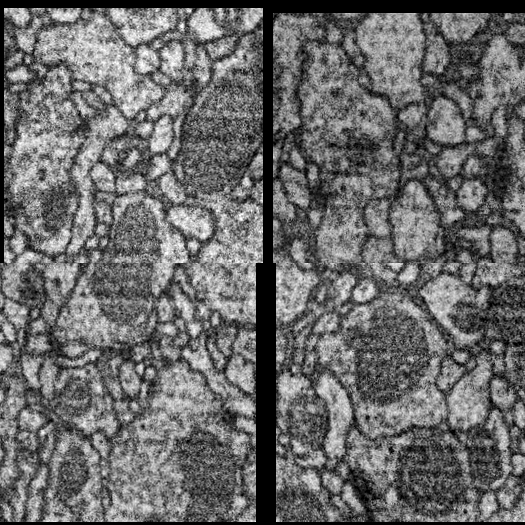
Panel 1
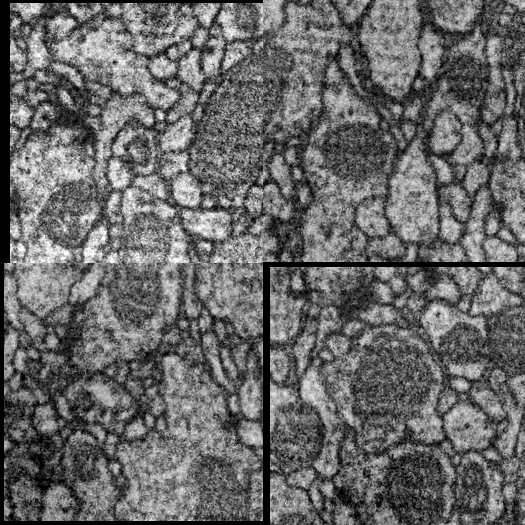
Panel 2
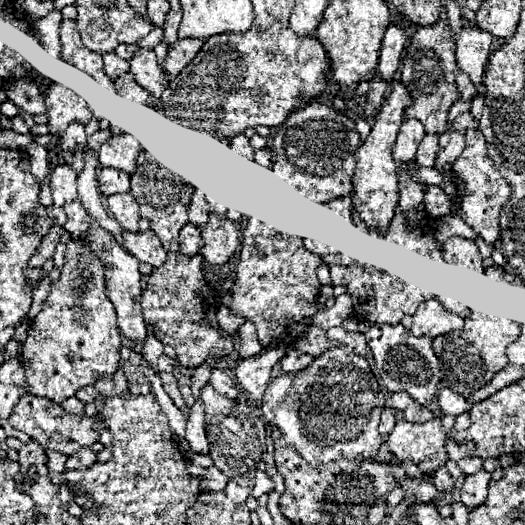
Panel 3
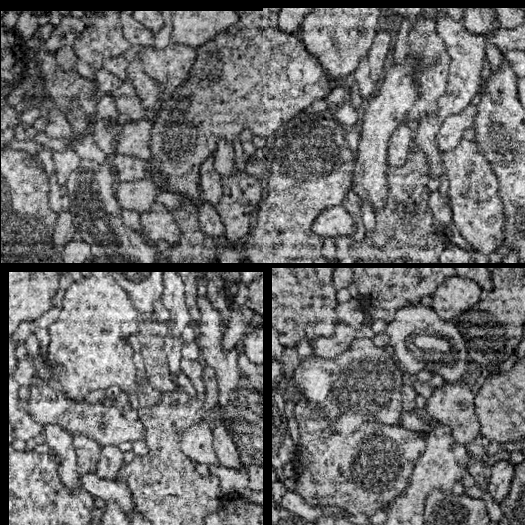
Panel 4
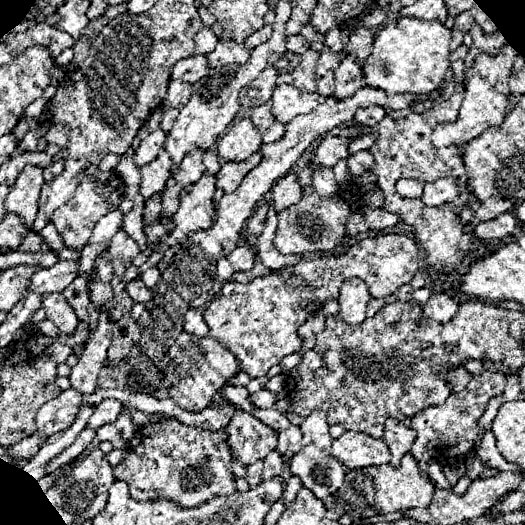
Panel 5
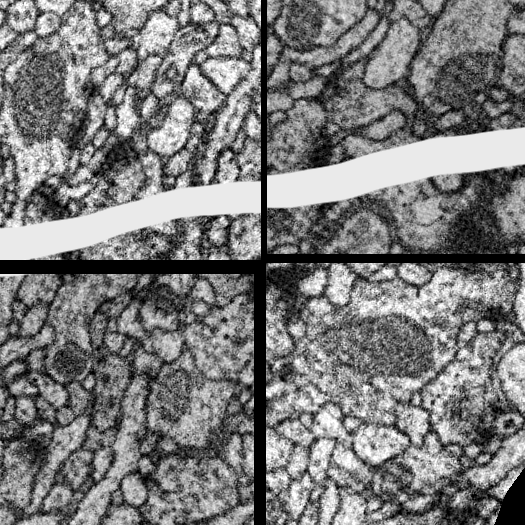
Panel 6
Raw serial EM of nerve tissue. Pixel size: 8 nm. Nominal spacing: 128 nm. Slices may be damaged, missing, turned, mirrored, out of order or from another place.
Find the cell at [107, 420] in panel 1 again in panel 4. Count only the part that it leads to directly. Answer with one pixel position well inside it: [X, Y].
[108, 424]

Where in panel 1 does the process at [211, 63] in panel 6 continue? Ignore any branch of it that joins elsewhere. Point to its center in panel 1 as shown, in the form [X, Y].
[160, 142]

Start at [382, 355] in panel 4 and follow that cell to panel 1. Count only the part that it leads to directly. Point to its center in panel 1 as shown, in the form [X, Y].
[387, 355]

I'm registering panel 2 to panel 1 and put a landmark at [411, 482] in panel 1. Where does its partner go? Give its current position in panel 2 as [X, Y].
[402, 504]

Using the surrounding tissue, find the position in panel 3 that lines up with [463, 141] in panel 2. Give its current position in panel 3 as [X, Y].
[426, 135]

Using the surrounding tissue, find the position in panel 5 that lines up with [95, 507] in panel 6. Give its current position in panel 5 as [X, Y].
[79, 457]

